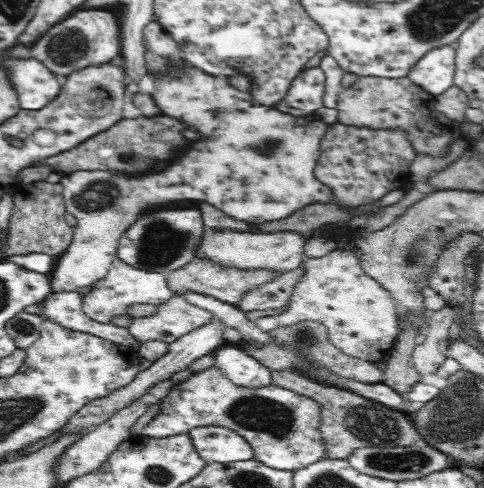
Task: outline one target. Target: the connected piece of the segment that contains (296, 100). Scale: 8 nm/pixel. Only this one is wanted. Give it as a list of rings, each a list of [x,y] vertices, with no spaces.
[[[322,67],[300,71],[293,78],[282,102],[278,102],[280,106],[276,104],[275,108],[292,116],[308,116],[310,112],[322,108],[324,88],[326,88],[326,73]]]

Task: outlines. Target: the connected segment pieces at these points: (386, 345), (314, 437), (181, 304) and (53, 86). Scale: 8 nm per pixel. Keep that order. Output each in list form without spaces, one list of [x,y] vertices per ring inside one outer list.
[[[336,249],[324,257],[304,258],[302,268],[305,268],[306,275],[294,288],[288,305],[280,314],[262,316],[256,319],[256,325],[260,331],[272,332],[281,327],[294,327],[296,324],[306,320],[314,320],[326,326],[326,335],[334,348],[340,349],[348,356],[358,357],[371,363],[385,363],[394,347],[395,338],[398,337],[398,310],[390,291],[382,287],[382,284],[375,282],[364,273],[359,262],[359,256],[354,250]]]
[[[211,366],[208,370],[202,370],[194,373],[194,376],[188,377],[186,380],[175,385],[174,388],[170,388],[170,393],[167,394],[162,400],[158,401],[158,413],[154,420],[151,420],[142,430],[141,434],[155,439],[164,439],[172,435],[180,435],[181,433],[189,432],[193,428],[205,427],[210,425],[211,427],[226,427],[232,431],[238,432],[242,435],[242,438],[246,439],[246,442],[250,443],[251,450],[254,454],[254,459],[264,464],[266,467],[275,468],[276,471],[298,471],[301,468],[306,468],[307,465],[314,464],[315,461],[324,460],[326,456],[326,441],[322,437],[322,431],[320,431],[320,420],[322,420],[322,403],[318,400],[308,397],[308,395],[300,394],[284,388],[282,386],[276,386],[274,384],[267,385],[266,388],[246,388],[234,384],[222,371],[218,370],[218,367]]]
[[[173,294],[168,302],[156,307],[154,315],[134,317],[127,328],[134,341],[141,345],[149,341],[170,344],[198,326],[208,324],[212,316],[210,311],[186,301],[186,297]]]
[[[31,58],[6,60],[6,64],[10,64],[19,104],[26,111],[39,111],[60,94],[63,77],[54,74],[44,63]]]

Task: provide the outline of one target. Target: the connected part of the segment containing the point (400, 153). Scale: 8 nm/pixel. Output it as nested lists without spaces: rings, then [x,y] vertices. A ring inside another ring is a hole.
[[[333,122],[320,144],[322,156],[314,167],[314,176],[331,188],[335,204],[346,208],[374,205],[387,193],[403,188],[409,179],[408,166],[415,157],[404,129],[360,128]]]

